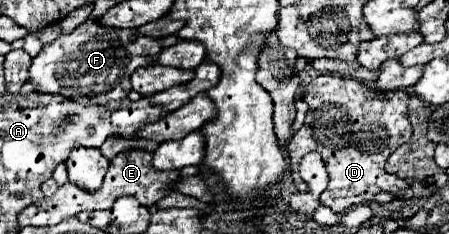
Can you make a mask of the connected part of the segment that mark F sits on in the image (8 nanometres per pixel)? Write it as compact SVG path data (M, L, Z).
M88 19L70 35L60 35L34 57L30 81L36 83L42 93L60 93L82 105L104 105L128 97L132 91L130 75L138 67L150 67L160 51L160 41L138 33L138 29L108 29L100 27L98 19Z

